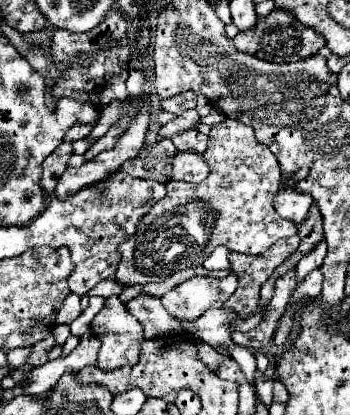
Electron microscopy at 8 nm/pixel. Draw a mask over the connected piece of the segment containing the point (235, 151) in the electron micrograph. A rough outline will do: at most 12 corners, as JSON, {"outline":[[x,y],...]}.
{"outline":[[212,126],[200,184],[170,180],[120,244],[116,280],[162,282],[216,246],[262,254],[296,234],[272,200],[276,156]]}

